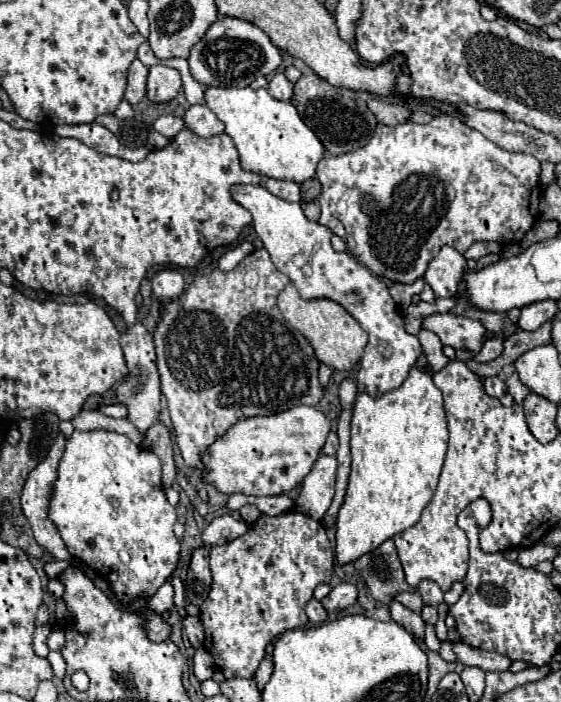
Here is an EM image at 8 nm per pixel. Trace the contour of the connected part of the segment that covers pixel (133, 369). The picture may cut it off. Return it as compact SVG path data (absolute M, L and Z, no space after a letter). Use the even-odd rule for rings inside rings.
M137 322L133 328L129 328L125 334L121 334L119 342L121 342L121 348L125 352L129 374L127 374L125 382L119 384L119 388L117 388L117 400L129 408L127 418L141 432L145 432L155 420L159 420L159 410L161 410L161 404L159 404L161 388L159 388L159 372L157 372L157 366L155 366L153 336L145 330L145 326L141 322Z

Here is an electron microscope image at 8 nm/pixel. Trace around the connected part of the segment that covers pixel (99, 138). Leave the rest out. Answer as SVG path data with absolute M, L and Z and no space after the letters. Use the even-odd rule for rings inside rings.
M97 122L73 124L73 126L69 126L69 124L55 126L55 134L63 136L63 138L77 138L101 154L117 156L123 160L143 160L149 154L149 148L145 148L145 146L143 148L123 146L113 132L109 132L105 126L101 126Z

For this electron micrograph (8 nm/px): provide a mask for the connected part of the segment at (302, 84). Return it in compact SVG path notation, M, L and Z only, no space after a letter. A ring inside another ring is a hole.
M317 74L301 76L297 84L293 86L293 98L291 104L297 108L303 122L323 140L323 146L329 154L347 154L361 146L365 146L377 126L377 120L373 112L367 108L365 98L359 92L345 90L345 88L333 88L325 80L321 80Z

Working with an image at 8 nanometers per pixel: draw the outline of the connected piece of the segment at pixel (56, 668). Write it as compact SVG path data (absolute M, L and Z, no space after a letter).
M49 652L47 660L51 662L51 666L53 666L53 672L55 672L55 676L63 680L63 676L65 676L65 660L63 660L61 652Z

